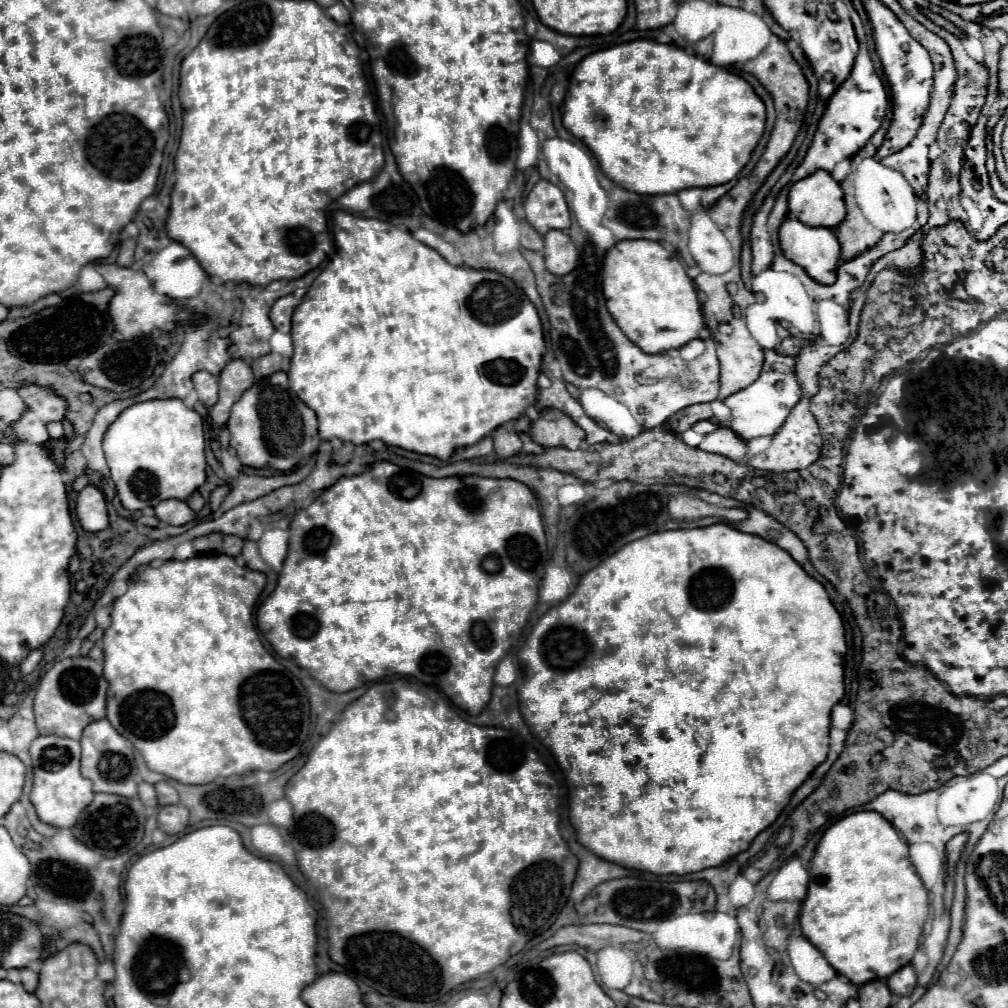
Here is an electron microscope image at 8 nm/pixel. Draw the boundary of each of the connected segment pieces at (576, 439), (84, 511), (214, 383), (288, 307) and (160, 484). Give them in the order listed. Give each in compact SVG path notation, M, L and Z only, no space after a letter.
M554 408L540 412L540 418L532 422L530 434L534 442L544 448L562 446L568 450L578 450L586 440L586 432L570 416Z
M90 484L78 494L76 516L82 528L88 532L100 532L108 528L108 508L106 508L106 498L100 488Z
M196 372L192 376L194 380L194 388L200 396L200 402L206 408L212 408L218 402L218 378L212 376L210 372Z
M284 296L284 298L276 300L276 304L270 310L270 320L272 320L276 330L280 330L284 334L290 334L290 322L292 322L294 308L296 308L294 296Z
M148 400L126 408L104 434L104 454L118 498L128 510L156 506L162 500L186 500L206 482L202 416L182 400Z

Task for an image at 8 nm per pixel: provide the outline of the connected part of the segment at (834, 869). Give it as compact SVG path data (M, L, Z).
M854 812L832 824L818 842L808 876L810 884L800 910L800 930L838 974L862 986L872 980L884 980L912 962L930 916L928 890L910 862L908 844L880 812Z

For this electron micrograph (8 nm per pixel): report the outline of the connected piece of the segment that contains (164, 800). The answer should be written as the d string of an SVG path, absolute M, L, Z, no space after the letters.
M158 782L156 784L156 792L158 792L158 802L160 806L166 806L166 804L178 804L180 796L176 792L176 788L168 782Z

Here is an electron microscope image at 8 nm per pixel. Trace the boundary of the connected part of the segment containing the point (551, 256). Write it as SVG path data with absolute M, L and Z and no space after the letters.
M552 230L544 236L546 270L554 276L566 276L578 264L578 250L566 232Z

